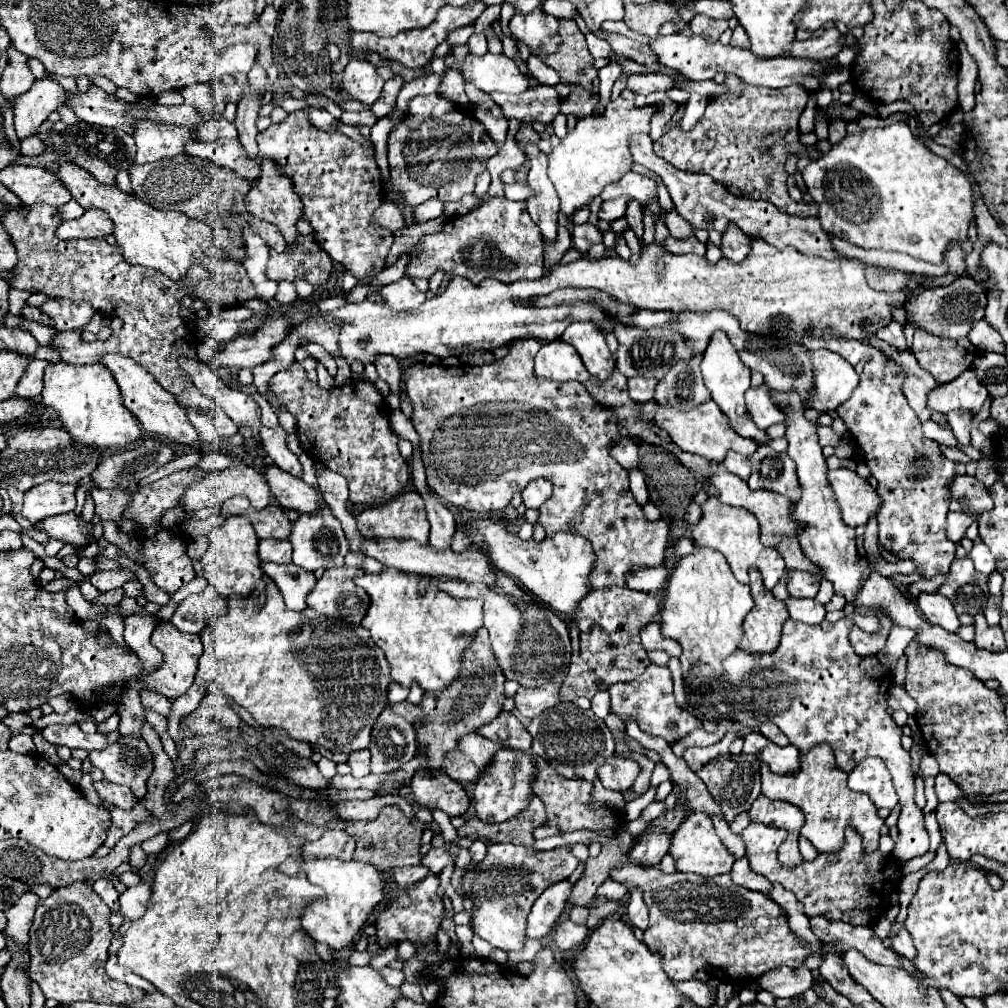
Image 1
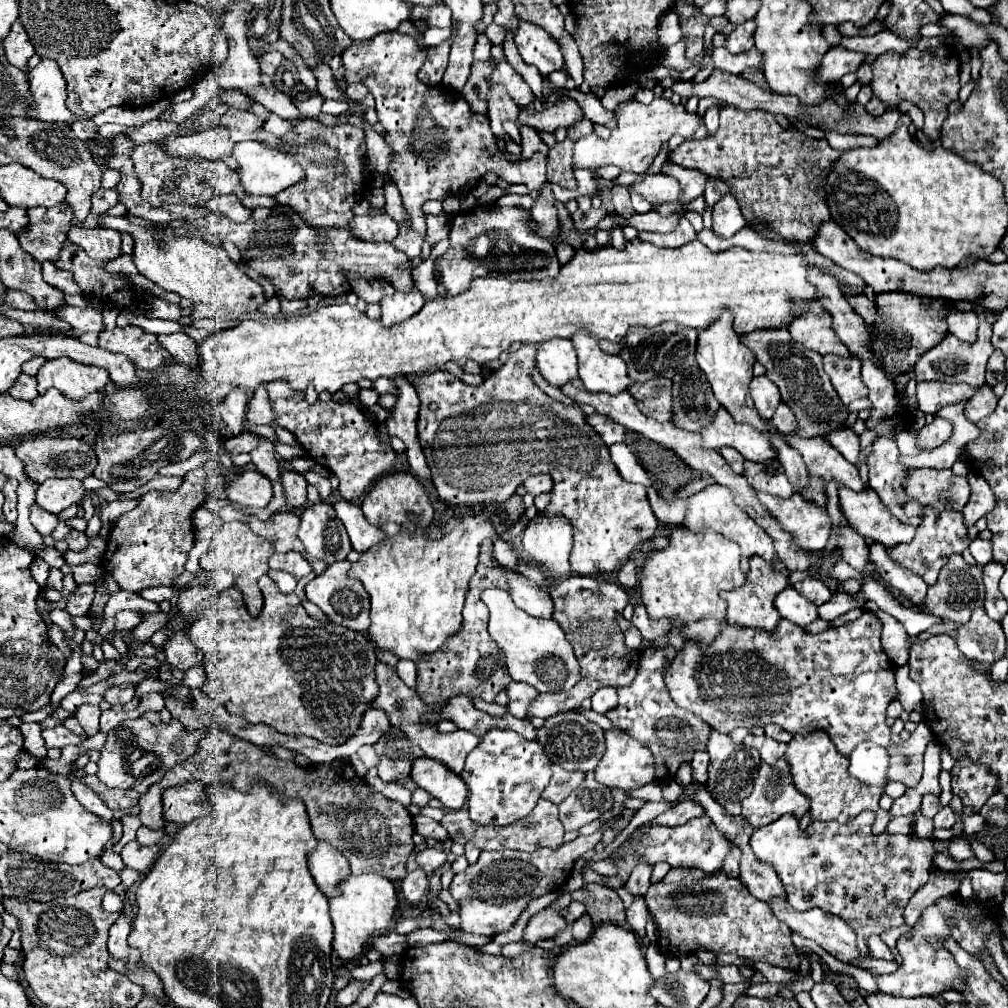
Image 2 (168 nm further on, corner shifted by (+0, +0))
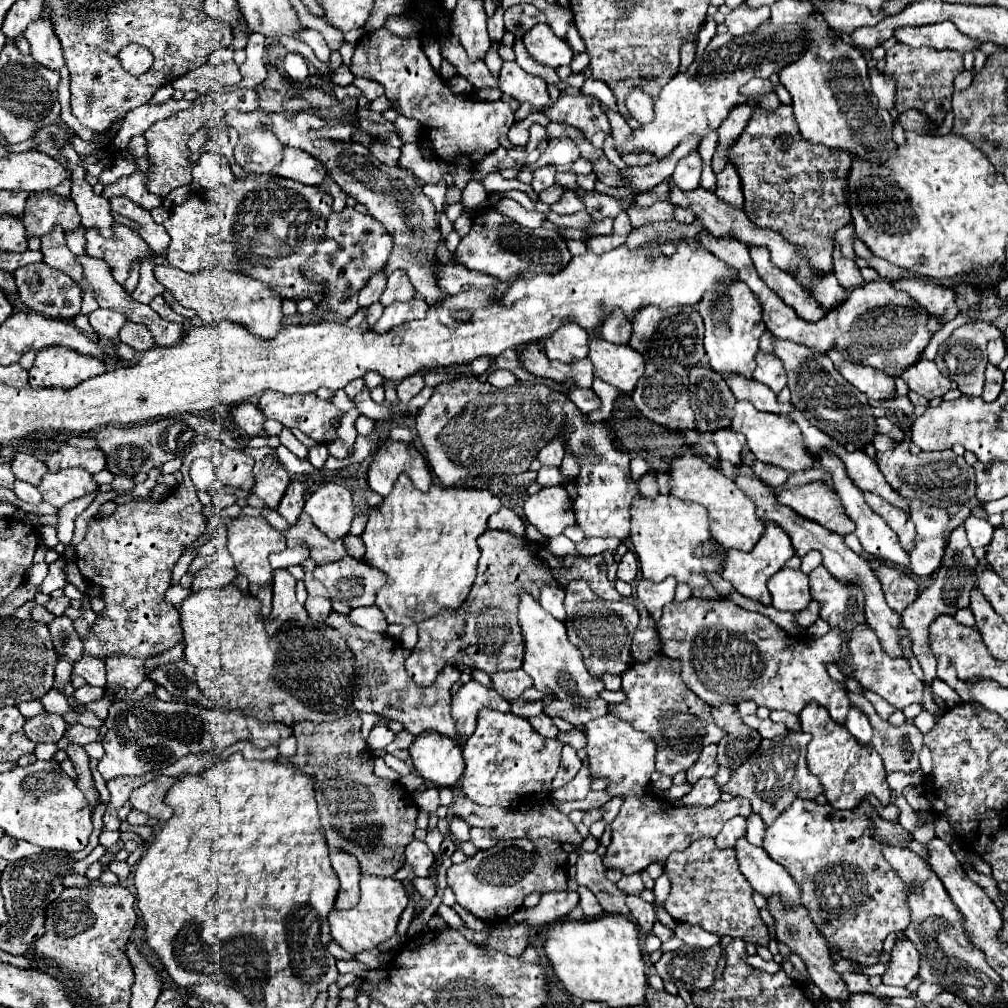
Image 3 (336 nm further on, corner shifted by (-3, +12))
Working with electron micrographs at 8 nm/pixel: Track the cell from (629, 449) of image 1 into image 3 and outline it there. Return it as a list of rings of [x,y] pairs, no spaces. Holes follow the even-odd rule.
[[[575,387],[575,389],[569,389],[567,395],[583,413],[591,413],[591,411],[597,411],[601,407],[601,401],[593,393],[593,389],[577,389]]]

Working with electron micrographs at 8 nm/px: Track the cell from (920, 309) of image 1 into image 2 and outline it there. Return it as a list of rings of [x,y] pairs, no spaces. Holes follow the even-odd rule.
[[[882,293],[874,299],[878,321],[876,327],[870,327],[870,349],[874,351],[874,357],[882,361],[888,375],[896,373],[908,373],[914,363],[934,345],[938,345],[946,337],[946,329],[942,319],[938,319],[938,311],[948,307],[944,301],[932,301],[910,295],[910,293]]]

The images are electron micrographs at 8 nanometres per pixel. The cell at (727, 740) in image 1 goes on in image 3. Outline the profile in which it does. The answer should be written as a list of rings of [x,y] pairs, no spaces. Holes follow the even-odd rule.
[[[707,745],[697,763],[687,771],[687,783],[697,783],[701,777],[713,777],[717,773],[717,763],[715,763],[715,755],[717,755],[717,747],[715,745]]]

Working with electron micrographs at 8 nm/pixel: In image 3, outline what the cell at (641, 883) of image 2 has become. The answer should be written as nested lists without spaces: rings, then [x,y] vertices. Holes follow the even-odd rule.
[[[633,873],[633,875],[623,875],[621,881],[617,883],[619,889],[623,889],[627,895],[639,895],[645,887],[643,887],[643,879],[641,873]]]

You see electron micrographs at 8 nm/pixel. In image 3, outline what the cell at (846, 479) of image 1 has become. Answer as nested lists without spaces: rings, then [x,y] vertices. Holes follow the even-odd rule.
[[[863,491],[865,503],[885,519],[885,523],[897,533],[899,543],[905,551],[913,549],[913,539],[915,539],[915,525],[909,519],[909,515],[905,511],[901,511],[899,507],[891,507],[891,503],[885,503],[885,499],[881,499],[879,495],[871,495],[871,491]]]

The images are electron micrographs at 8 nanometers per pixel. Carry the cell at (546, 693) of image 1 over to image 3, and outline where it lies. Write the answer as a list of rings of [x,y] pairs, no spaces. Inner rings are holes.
[[[523,669],[501,671],[501,673],[491,675],[491,679],[493,679],[493,685],[495,685],[495,691],[507,701],[517,699],[525,689],[533,687],[531,677]]]

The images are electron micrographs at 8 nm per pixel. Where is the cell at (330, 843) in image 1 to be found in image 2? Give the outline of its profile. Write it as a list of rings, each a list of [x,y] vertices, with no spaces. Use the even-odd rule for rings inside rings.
[[[318,843],[316,851],[312,851],[308,857],[308,865],[316,885],[326,897],[340,895],[340,883],[350,875],[350,865],[338,849],[330,847],[328,843]]]

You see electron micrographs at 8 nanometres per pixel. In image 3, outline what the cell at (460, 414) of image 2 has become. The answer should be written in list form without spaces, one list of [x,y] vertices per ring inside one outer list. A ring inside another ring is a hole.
[[[463,375],[437,385],[431,399],[417,413],[419,439],[443,487],[455,487],[457,481],[471,477],[485,479],[527,471],[527,457],[537,457],[549,441],[561,435],[561,427],[567,429],[563,437],[565,451],[573,453],[579,465],[575,479],[577,499],[573,501],[577,525],[587,539],[617,537],[625,541],[629,537],[633,501],[641,497],[637,481],[629,473],[629,455],[615,447],[605,421],[591,421],[577,411],[567,395],[529,381],[497,389],[473,375]]]

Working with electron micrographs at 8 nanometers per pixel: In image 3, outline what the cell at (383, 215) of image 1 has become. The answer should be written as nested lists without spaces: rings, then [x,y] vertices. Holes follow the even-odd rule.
[[[345,207],[341,213],[331,213],[327,219],[325,237],[317,247],[317,253],[305,263],[303,273],[323,281],[329,301],[321,301],[319,309],[335,311],[339,317],[351,317],[359,309],[357,291],[375,275],[389,259],[393,247],[391,233],[371,215],[359,213],[353,207]]]

